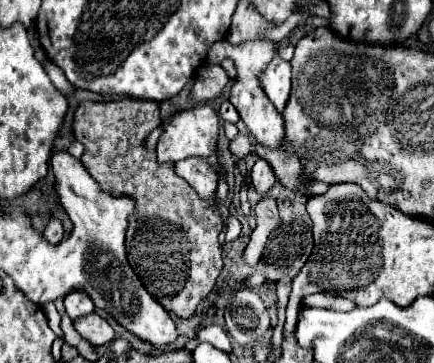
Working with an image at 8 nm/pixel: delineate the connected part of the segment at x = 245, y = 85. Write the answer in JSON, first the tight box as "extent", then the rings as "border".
{"extent":[206,39,284,147],"border":[[[224,39],[212,45],[206,58],[207,64],[220,64],[225,58],[236,61],[238,79],[232,85],[230,103],[238,109],[242,121],[246,123],[246,127],[254,135],[254,139],[260,145],[268,145],[268,147],[278,147],[284,141],[284,119],[274,109],[274,105],[270,105],[270,99],[266,97],[266,93],[262,93],[262,87],[258,85],[258,69],[262,69],[262,65],[266,65],[266,61],[270,61],[270,57],[274,57],[274,49],[276,49],[276,43],[270,43],[270,41],[246,41],[240,45],[230,45]]]}

